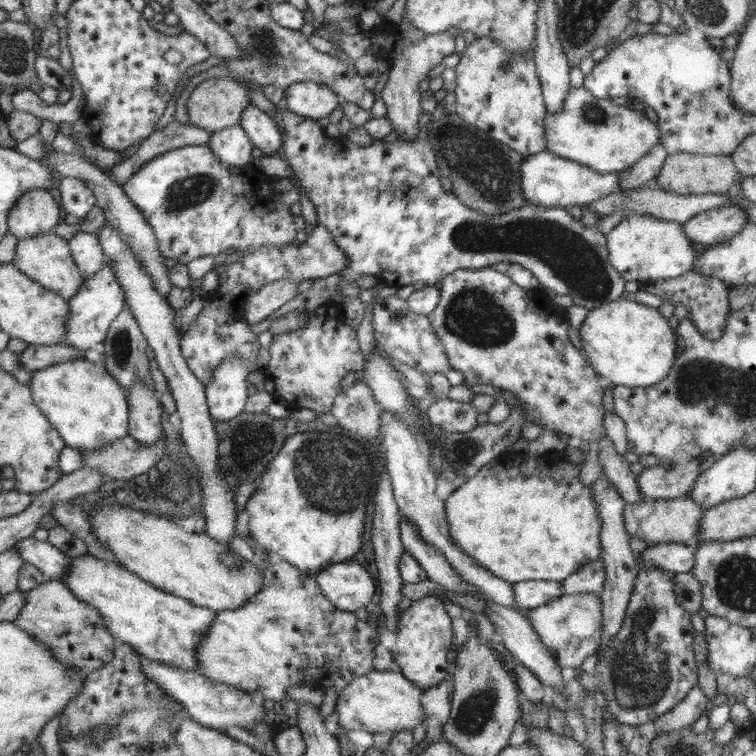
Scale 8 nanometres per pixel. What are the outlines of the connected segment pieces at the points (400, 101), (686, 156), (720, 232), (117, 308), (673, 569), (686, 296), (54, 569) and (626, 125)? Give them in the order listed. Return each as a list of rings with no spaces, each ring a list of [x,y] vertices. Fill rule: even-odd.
[[[445,32],[437,34],[428,34],[418,40],[416,44],[408,42],[401,36],[396,34],[396,44],[394,44],[394,50],[390,54],[390,60],[392,64],[390,66],[388,85],[385,87],[382,98],[386,101],[387,115],[386,119],[390,119],[392,123],[392,138],[396,139],[414,139],[416,133],[418,133],[418,121],[420,121],[420,115],[422,115],[422,90],[425,86],[426,74],[438,66],[450,54],[456,53],[458,49],[455,44],[455,38]]]
[[[679,152],[666,156],[663,168],[656,178],[660,188],[676,194],[725,194],[744,178],[738,171],[731,155],[701,155]]]
[[[736,204],[701,212],[682,225],[684,225],[684,231],[690,237],[690,241],[703,248],[730,240],[748,222],[748,213]]]
[[[106,259],[102,268],[84,281],[78,294],[68,298],[68,305],[70,305],[70,316],[66,318],[66,336],[60,344],[70,345],[83,351],[98,347],[106,338],[106,332],[114,322],[114,318],[127,307],[126,291],[124,287],[120,287],[112,263]]]
[[[684,543],[649,544],[641,554],[645,568],[660,567],[671,573],[687,573],[694,568],[695,546]]]
[[[690,271],[678,278],[668,280],[649,281],[642,284],[640,289],[664,296],[664,302],[671,302],[677,306],[684,304],[690,311],[687,318],[698,327],[698,331],[710,340],[718,340],[724,332],[726,317],[729,313],[728,289],[729,286],[716,277],[710,276],[708,280],[697,272]]]
[[[32,536],[16,542],[12,547],[18,549],[18,555],[24,559],[24,562],[38,567],[46,580],[62,579],[70,572],[72,557],[62,553],[48,541],[38,541]]]
[[[570,86],[560,112],[546,112],[544,118],[546,150],[586,165],[598,173],[626,171],[642,159],[650,148],[660,145],[662,131],[644,111],[616,106],[611,99],[594,98],[584,87]]]

